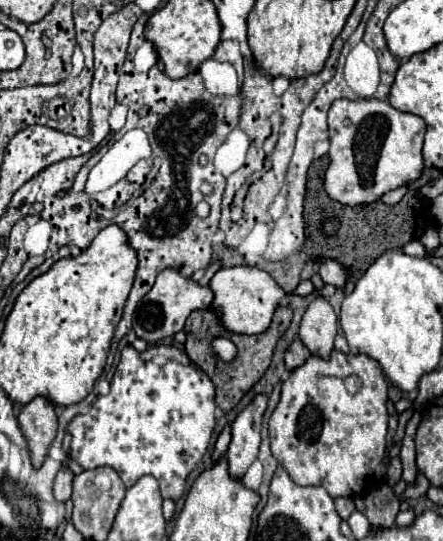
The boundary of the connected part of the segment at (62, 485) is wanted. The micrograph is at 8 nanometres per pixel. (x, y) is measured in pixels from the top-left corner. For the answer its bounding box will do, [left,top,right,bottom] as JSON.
[55,469,73,501]

